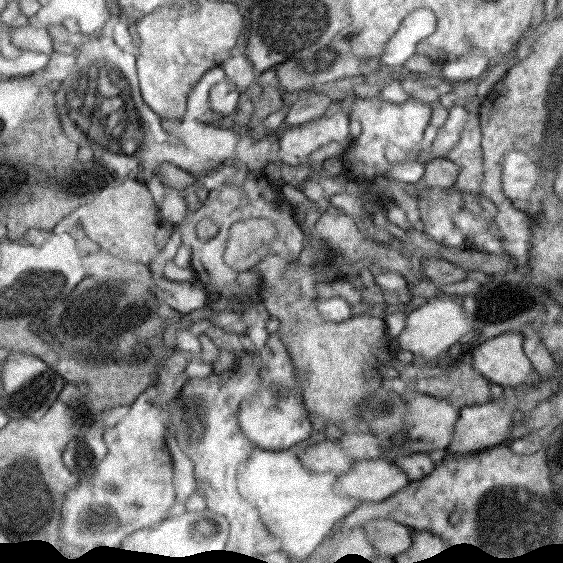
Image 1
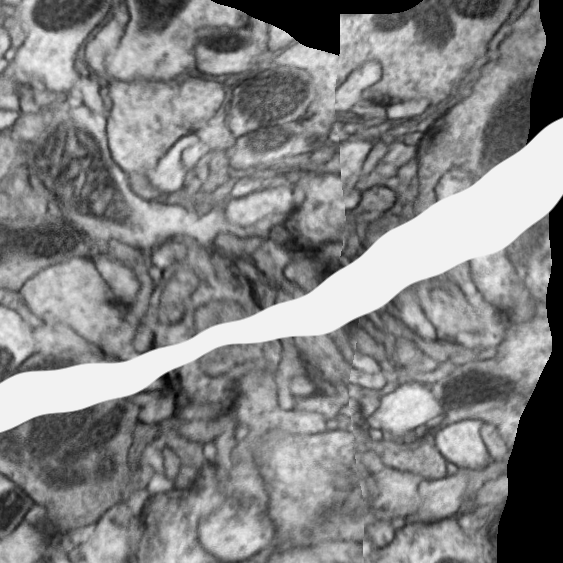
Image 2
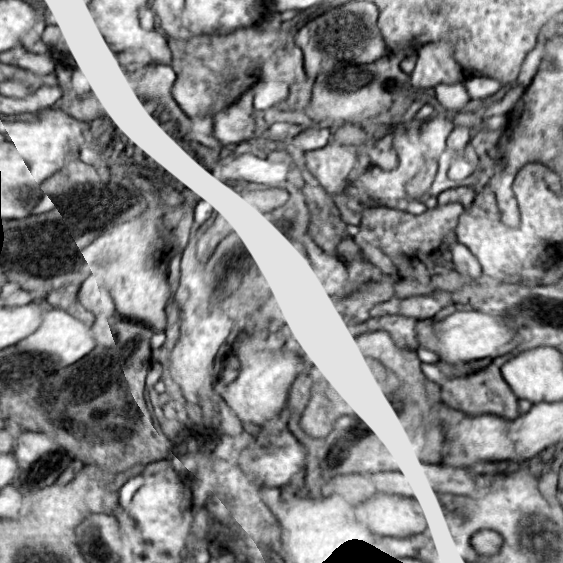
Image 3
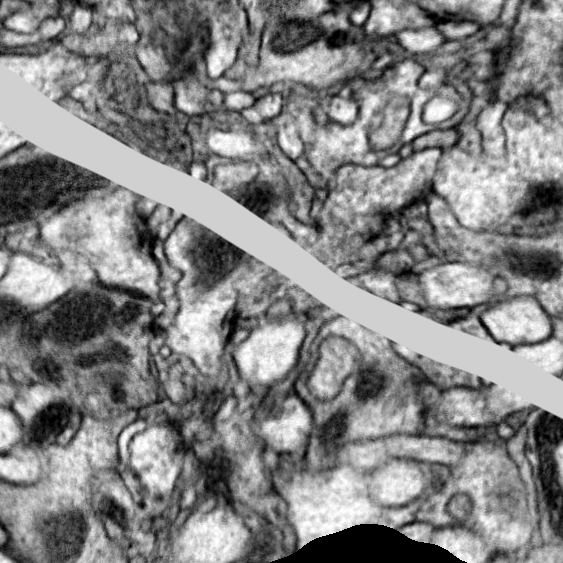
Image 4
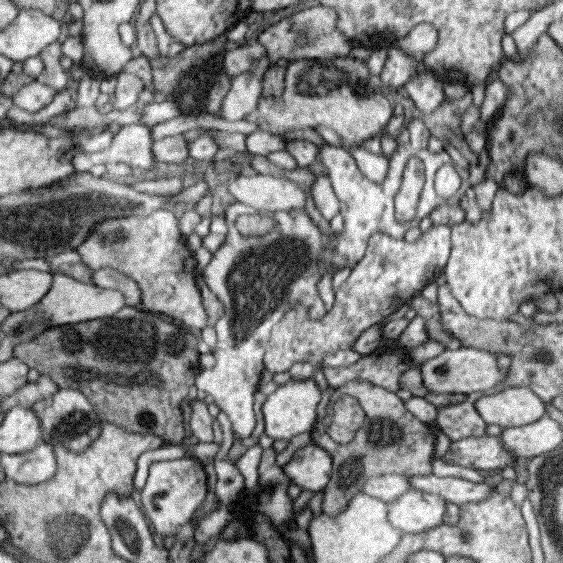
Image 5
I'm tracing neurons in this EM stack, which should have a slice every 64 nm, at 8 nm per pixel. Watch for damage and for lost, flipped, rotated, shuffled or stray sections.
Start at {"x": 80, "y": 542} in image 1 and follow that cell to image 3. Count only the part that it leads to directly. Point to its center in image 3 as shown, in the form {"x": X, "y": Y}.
{"x": 156, "y": 528}

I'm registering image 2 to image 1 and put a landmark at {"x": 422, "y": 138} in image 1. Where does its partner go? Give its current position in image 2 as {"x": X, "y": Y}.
{"x": 361, "y": 169}

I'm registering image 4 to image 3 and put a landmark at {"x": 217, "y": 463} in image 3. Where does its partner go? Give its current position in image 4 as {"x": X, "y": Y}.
{"x": 218, "y": 424}

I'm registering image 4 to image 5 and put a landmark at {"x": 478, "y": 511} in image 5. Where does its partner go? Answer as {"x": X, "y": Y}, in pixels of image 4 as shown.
{"x": 474, "y": 475}

